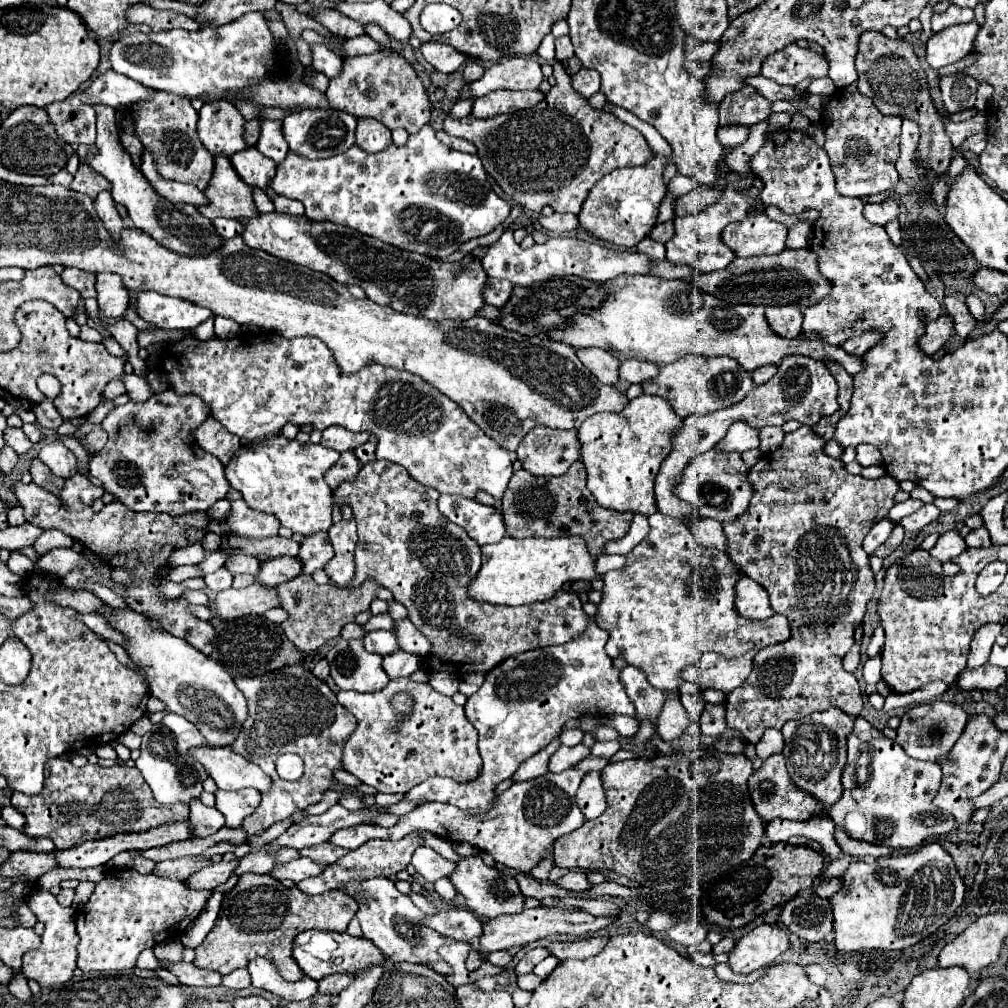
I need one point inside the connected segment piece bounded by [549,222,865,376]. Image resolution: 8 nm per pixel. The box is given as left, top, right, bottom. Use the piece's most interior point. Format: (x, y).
(643, 317)

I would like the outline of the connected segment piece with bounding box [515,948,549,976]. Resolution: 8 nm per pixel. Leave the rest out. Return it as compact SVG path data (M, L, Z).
M533 948L533 950L529 950L529 952L517 962L517 966L515 966L515 976L533 972L533 968L535 968L541 960L545 960L547 956L549 956L549 950L547 950L547 948Z

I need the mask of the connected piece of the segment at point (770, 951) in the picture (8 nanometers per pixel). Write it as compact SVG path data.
M761 924L737 940L737 946L729 952L729 966L737 974L751 974L771 964L789 948L789 932L771 924Z

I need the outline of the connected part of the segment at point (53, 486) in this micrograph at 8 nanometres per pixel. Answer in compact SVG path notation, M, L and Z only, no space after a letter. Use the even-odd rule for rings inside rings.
M35 458L35 460L31 462L29 472L31 472L33 482L35 482L37 486L41 486L41 488L45 488L45 490L49 490L49 492L53 492L53 494L59 494L61 488L63 488L63 484L65 484L65 480L61 480L61 478L55 476L53 472L49 472L49 468L47 468L39 458Z

